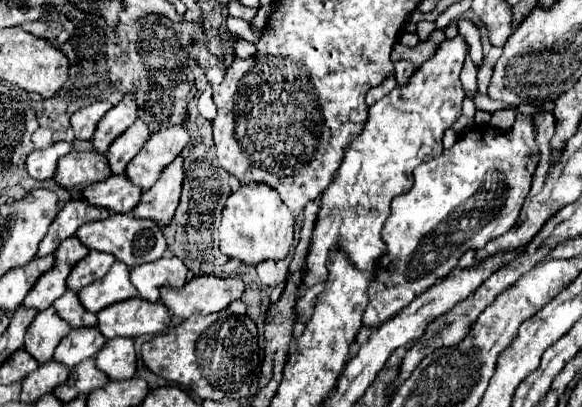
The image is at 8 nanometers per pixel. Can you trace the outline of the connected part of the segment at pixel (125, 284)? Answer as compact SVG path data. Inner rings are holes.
M116 261L110 273L106 273L102 281L96 281L94 285L88 285L86 289L82 289L78 293L78 299L80 299L80 305L86 307L86 311L98 313L112 303L126 301L136 295L138 291L130 283L130 267Z

